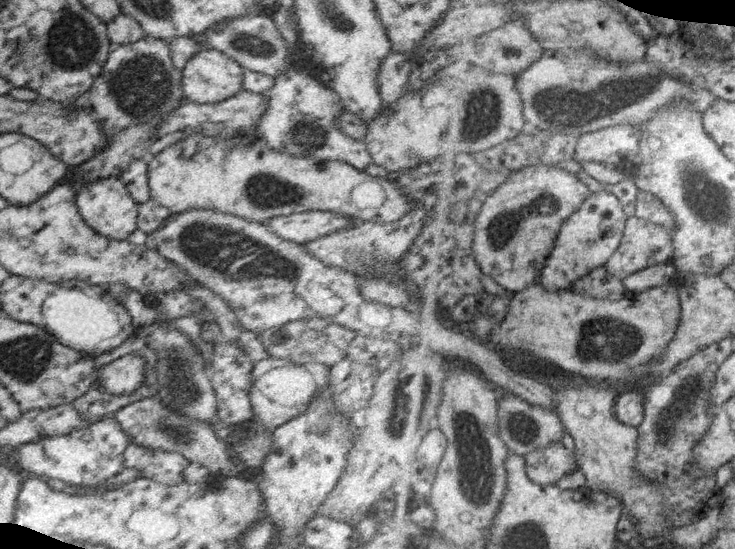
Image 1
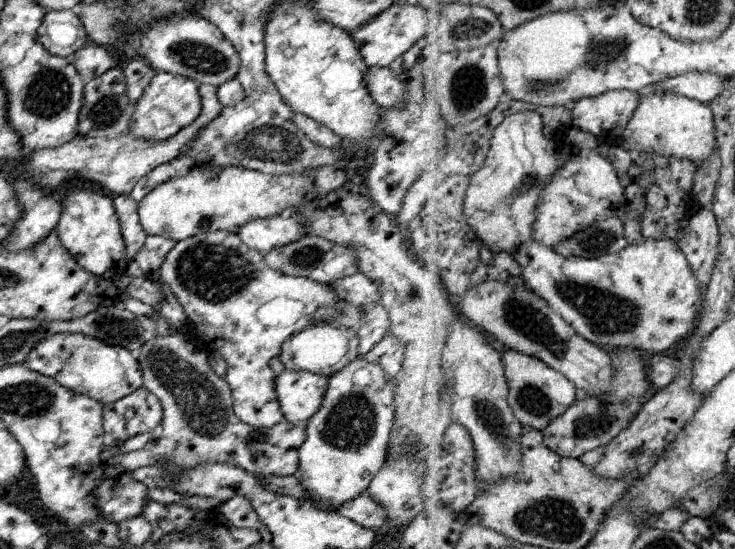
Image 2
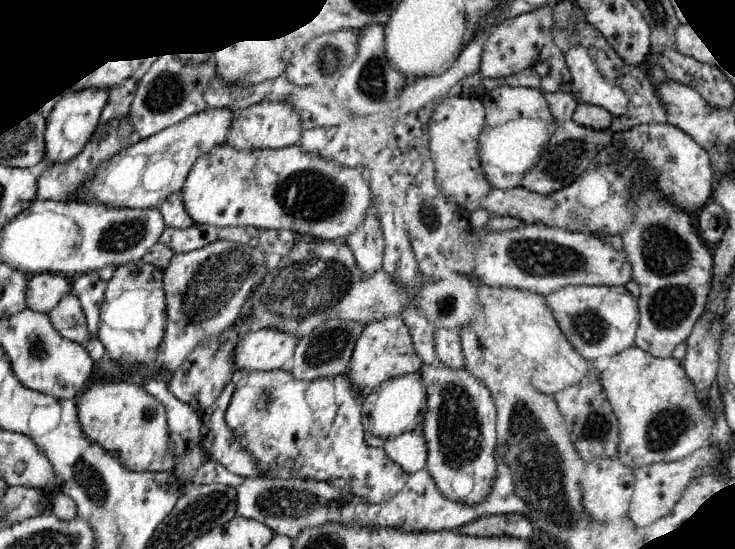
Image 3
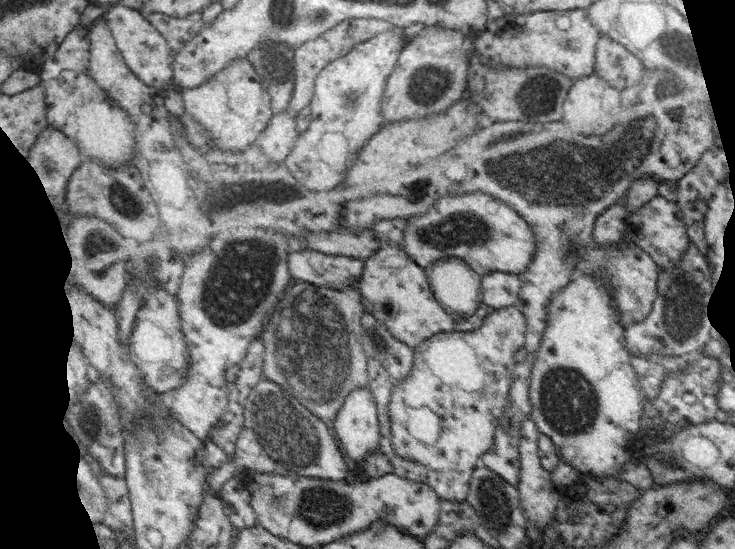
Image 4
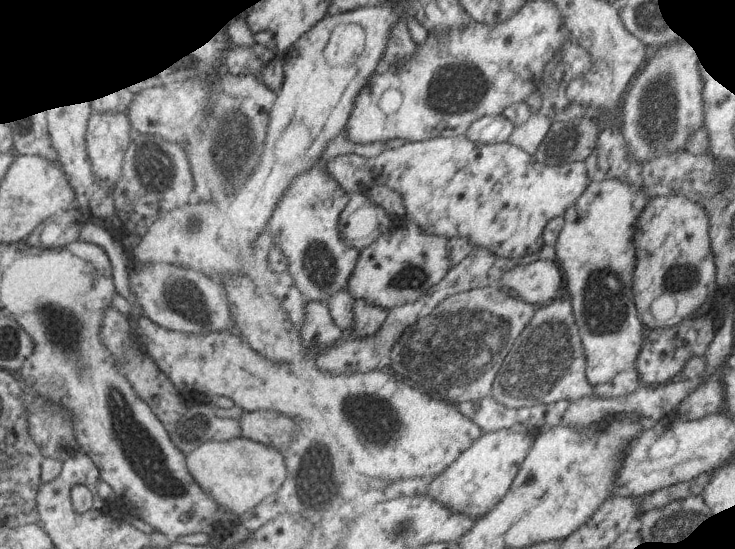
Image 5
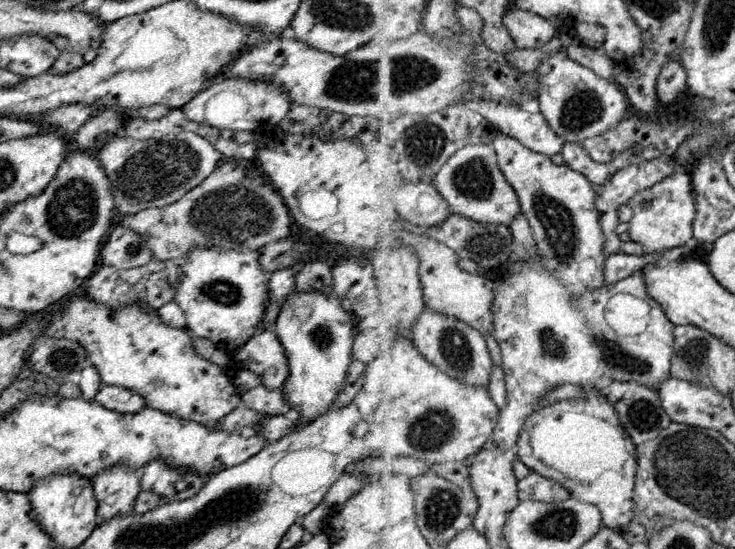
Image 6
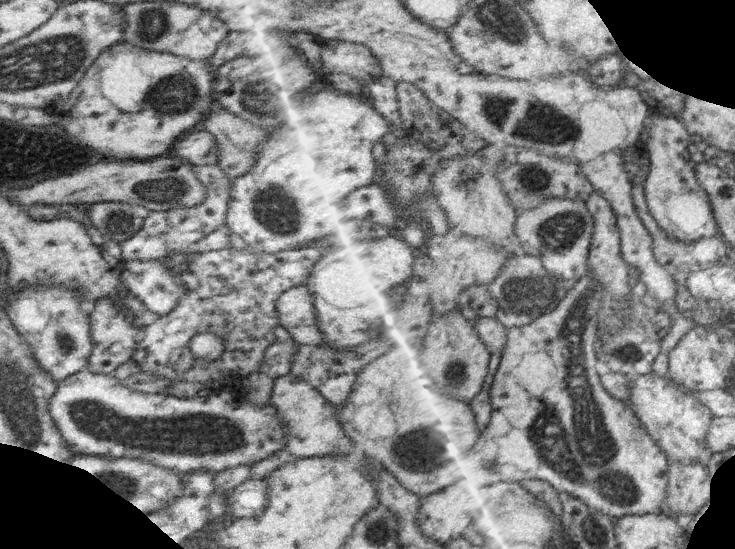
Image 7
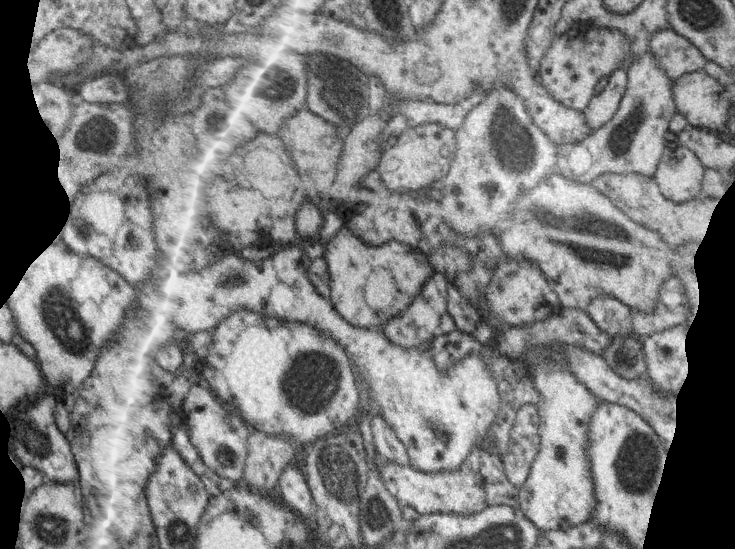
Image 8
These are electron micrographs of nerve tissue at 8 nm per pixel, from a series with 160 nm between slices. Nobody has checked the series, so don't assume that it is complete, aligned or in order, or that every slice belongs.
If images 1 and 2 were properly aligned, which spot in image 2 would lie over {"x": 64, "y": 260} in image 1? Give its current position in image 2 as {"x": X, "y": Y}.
{"x": 65, "y": 303}

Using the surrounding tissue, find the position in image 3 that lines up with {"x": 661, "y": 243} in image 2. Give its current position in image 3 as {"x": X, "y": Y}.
{"x": 624, "y": 126}

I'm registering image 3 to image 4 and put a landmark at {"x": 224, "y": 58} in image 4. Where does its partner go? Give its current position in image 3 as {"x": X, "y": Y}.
{"x": 538, "y": 118}

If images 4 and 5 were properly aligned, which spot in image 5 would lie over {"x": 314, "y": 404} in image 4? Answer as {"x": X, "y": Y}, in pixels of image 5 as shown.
{"x": 502, "y": 339}

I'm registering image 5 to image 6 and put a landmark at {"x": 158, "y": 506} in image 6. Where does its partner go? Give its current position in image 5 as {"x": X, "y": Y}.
{"x": 403, "y": 50}

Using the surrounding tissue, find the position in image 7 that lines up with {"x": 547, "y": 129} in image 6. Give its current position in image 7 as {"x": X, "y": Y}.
{"x": 640, "y": 229}

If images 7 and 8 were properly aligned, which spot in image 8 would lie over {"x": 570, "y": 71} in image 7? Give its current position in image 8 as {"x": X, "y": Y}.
{"x": 118, "y": 135}

